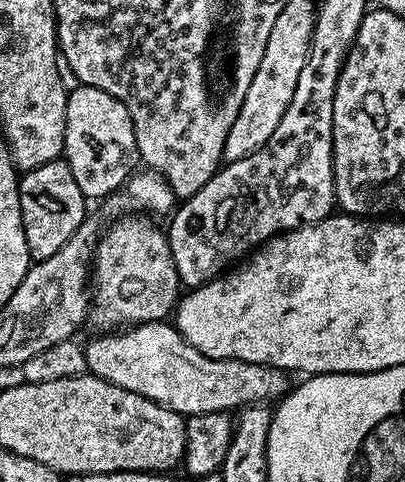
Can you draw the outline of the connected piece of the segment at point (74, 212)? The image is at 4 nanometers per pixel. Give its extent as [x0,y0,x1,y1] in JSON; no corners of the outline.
[17,160,87,262]

